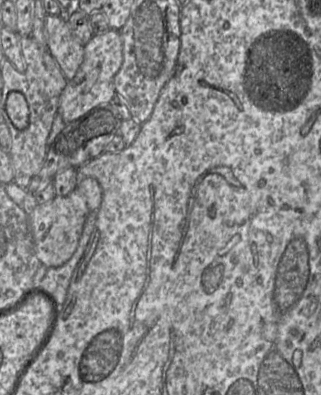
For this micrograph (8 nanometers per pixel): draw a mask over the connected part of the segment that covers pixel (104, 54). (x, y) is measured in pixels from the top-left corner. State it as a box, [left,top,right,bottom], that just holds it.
[58,28,123,123]

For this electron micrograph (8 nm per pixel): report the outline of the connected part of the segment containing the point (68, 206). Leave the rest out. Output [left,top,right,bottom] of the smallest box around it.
[29,187,90,268]

